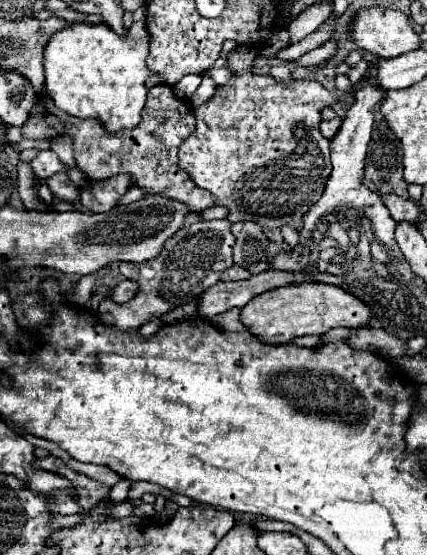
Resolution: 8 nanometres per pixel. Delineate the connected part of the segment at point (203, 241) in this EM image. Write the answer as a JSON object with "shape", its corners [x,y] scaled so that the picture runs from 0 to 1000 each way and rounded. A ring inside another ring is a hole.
{"shape":[[[529,395],[464,398],[440,409],[431,405],[412,423],[403,423],[403,431],[393,431],[393,438],[384,438],[384,452],[375,452],[365,467],[351,467],[347,474],[281,474],[281,492],[323,510],[323,532],[290,550],[262,546],[258,539],[239,542],[230,553],[234,575],[276,593],[323,593],[333,582],[445,546],[478,521],[506,514],[515,506],[515,492],[543,477],[548,423],[539,420],[539,409],[543,402]]]}

